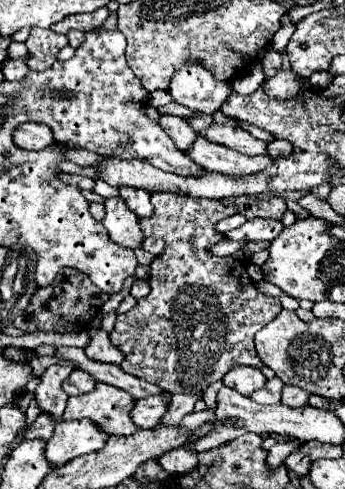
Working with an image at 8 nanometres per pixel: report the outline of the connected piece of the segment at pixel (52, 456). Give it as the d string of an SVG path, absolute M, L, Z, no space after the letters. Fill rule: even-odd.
M89 419L61 421L53 437L45 445L45 459L49 465L63 465L79 455L95 453L107 443L107 435Z

